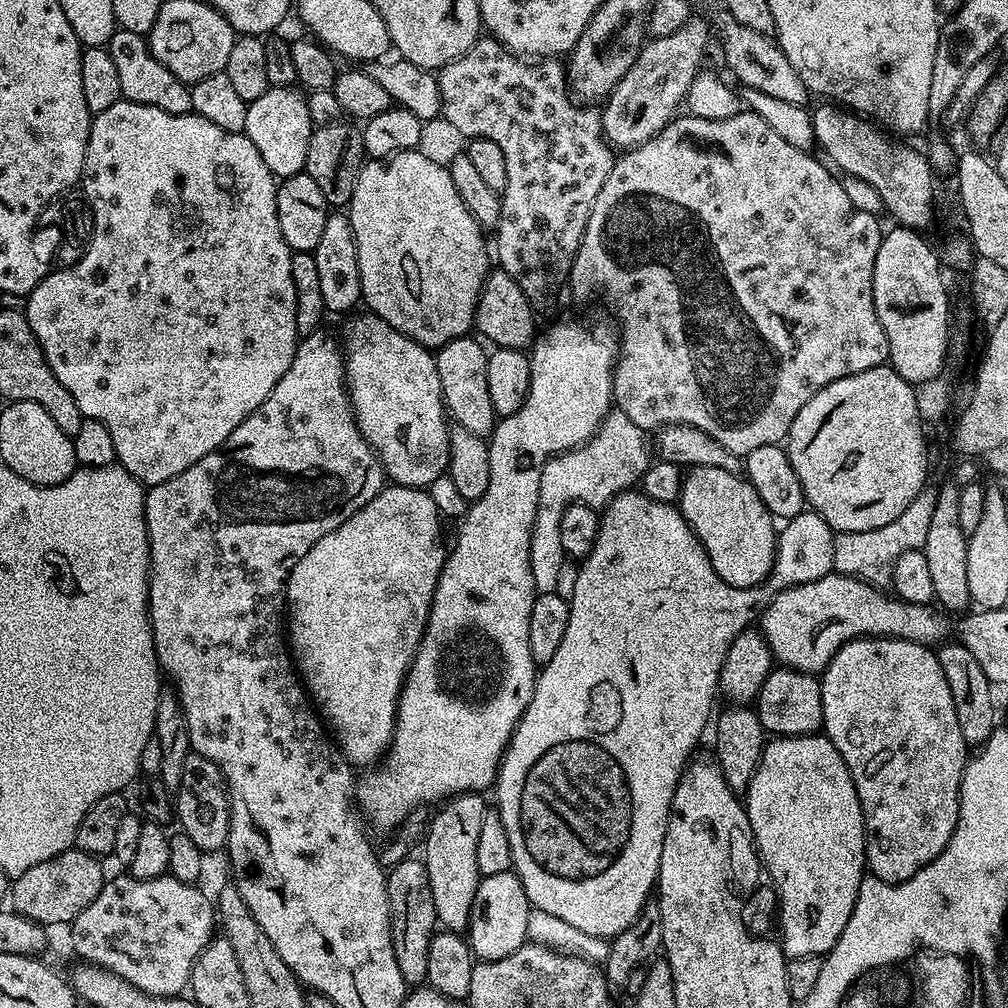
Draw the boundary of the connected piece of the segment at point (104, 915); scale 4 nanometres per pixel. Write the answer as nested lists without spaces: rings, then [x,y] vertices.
[[[131,874],[116,876],[113,880],[112,877],[105,879],[98,898],[94,898],[94,902],[90,902],[90,906],[86,906],[86,910],[82,910],[82,914],[78,914],[78,918],[73,920],[70,925],[70,931],[72,931],[72,948],[80,955],[79,959],[81,961],[97,964],[99,968],[110,970],[114,974],[126,978],[126,982],[138,986],[138,990],[142,990],[146,994],[154,994],[155,996],[179,996],[189,987],[194,962],[200,957],[202,949],[213,940],[217,928],[218,913],[214,907],[213,897],[211,895],[208,897],[207,894],[200,889],[200,886],[182,882],[178,878],[171,876],[171,874],[165,874],[158,878],[150,878],[149,880],[139,880],[131,876]]]

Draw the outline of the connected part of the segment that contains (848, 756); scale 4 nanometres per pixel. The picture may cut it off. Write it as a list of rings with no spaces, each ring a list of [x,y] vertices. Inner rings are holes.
[[[861,638],[845,642],[833,656],[833,660],[825,666],[819,677],[822,694],[822,714],[824,715],[823,735],[842,754],[846,766],[852,775],[854,786],[858,790],[858,798],[864,815],[864,855],[866,868],[871,875],[882,878],[888,884],[906,882],[906,878],[914,878],[922,866],[932,864],[942,850],[950,842],[956,829],[960,813],[960,783],[964,777],[964,765],[970,759],[970,745],[962,738],[962,729],[958,727],[958,718],[954,711],[954,698],[950,698],[950,686],[946,683],[946,674],[942,674],[939,655],[929,645],[916,644],[914,640],[897,638]]]

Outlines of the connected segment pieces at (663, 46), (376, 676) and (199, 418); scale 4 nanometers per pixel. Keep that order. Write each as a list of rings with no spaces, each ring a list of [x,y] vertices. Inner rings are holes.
[[[690,18],[674,34],[649,39],[644,49],[635,53],[630,70],[603,101],[604,138],[616,150],[637,148],[657,136],[671,120],[675,120],[685,103],[694,78],[705,63],[710,41],[707,19]]]
[[[389,483],[374,498],[370,498],[370,502],[366,502],[366,506],[362,506],[362,510],[358,510],[350,518],[346,518],[346,522],[342,522],[342,526],[338,526],[338,530],[330,530],[330,534],[326,534],[326,538],[318,538],[318,542],[314,542],[314,546],[310,546],[310,550],[304,557],[294,566],[294,570],[288,575],[288,591],[286,593],[286,636],[290,641],[290,655],[294,661],[294,667],[306,689],[307,695],[310,697],[311,703],[314,705],[317,713],[322,717],[323,723],[334,733],[335,743],[338,745],[340,755],[353,766],[359,764],[368,764],[364,766],[372,766],[383,757],[388,750],[388,745],[392,742],[392,731],[396,729],[396,704],[400,700],[400,689],[404,686],[404,678],[408,674],[408,667],[412,665],[412,660],[416,657],[416,651],[420,649],[420,644],[424,640],[424,631],[428,625],[428,615],[430,614],[430,606],[434,598],[434,590],[438,586],[438,578],[440,571],[444,565],[444,557],[446,555],[446,544],[440,541],[440,523],[442,517],[440,511],[434,506],[434,498],[430,498],[430,494],[423,488],[407,488],[401,484]]]
[[[122,98],[118,102],[114,102],[114,106],[109,106],[107,110],[102,110],[93,115],[82,177],[82,195],[89,212],[92,214],[92,237],[88,243],[88,249],[78,263],[61,267],[59,269],[61,272],[49,271],[40,281],[38,287],[28,293],[26,315],[30,322],[30,330],[34,330],[50,370],[54,370],[54,378],[58,378],[58,382],[62,382],[62,386],[66,386],[66,390],[70,390],[70,398],[74,398],[74,402],[78,402],[78,410],[84,417],[96,419],[106,426],[110,432],[111,441],[114,442],[116,460],[120,467],[125,468],[135,480],[140,481],[145,486],[161,484],[170,478],[174,478],[174,474],[182,474],[182,470],[194,466],[194,462],[206,458],[206,454],[210,454],[218,446],[222,446],[222,442],[226,442],[226,438],[230,438],[230,434],[234,434],[234,430],[238,430],[238,426],[242,426],[242,422],[246,422],[246,418],[250,414],[254,414],[254,410],[258,410],[258,406],[262,406],[262,402],[266,402],[266,398],[270,398],[270,390],[274,390],[274,386],[278,386],[278,378],[282,378],[282,374],[286,374],[286,370],[290,370],[290,362],[294,362],[298,337],[296,334],[296,291],[294,290],[294,278],[290,274],[293,251],[289,248],[286,238],[282,238],[282,230],[278,226],[278,214],[276,213],[277,187],[277,177],[272,175],[271,170],[266,166],[266,162],[262,162],[262,154],[258,154],[258,146],[254,146],[254,142],[250,142],[248,136],[244,135],[243,132],[222,130],[222,126],[214,126],[214,122],[206,122],[206,118],[197,116],[192,112],[166,114],[166,110],[158,110],[158,106],[142,106],[138,102],[130,102]]]

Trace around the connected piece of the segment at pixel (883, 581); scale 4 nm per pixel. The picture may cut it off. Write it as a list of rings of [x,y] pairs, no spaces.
[[[925,487],[914,501],[906,506],[906,510],[885,526],[877,530],[842,531],[834,535],[833,566],[837,573],[854,576],[877,588],[887,587],[891,583],[892,564],[904,552],[921,551],[930,529],[934,506],[936,506],[938,491],[935,487]]]

